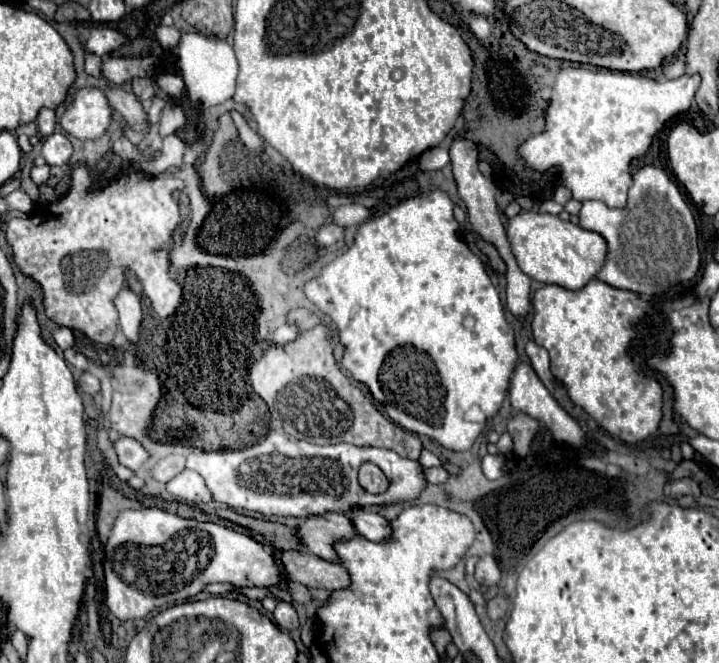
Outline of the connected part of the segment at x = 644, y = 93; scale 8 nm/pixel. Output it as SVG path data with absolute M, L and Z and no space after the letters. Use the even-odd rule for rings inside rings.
M531 65L531 73L539 87L551 89L549 107L545 111L545 129L537 135L531 135L521 147L519 155L525 159L529 169L547 171L549 167L561 167L561 179L567 189L571 189L573 199L593 201L599 199L607 207L623 209L627 203L627 189L631 187L631 161L643 157L649 151L653 137L663 129L665 121L673 115L687 111L693 103L695 89L699 87L699 77L683 75L679 79L657 81L637 73L621 73L609 69L587 69L587 67L567 67L551 71L545 65Z

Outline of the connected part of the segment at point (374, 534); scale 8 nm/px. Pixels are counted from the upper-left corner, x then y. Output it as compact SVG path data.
M353 507L353 517L351 517L351 523L353 527L357 529L359 535L367 537L369 541L383 541L383 537L387 539L389 533L391 533L391 527L389 527L389 521L381 515L377 515L375 511L367 511L367 509L361 509L361 507Z

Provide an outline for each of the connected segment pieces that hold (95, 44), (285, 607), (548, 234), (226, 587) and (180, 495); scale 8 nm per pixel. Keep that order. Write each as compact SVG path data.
M91 27L89 33L87 33L87 39L85 39L85 49L93 55L107 55L111 53L113 49L117 49L121 43L123 43L123 35L117 33L115 29L109 29L109 27Z
M279 601L275 611L273 611L273 615L275 615L277 625L281 629L285 629L285 631L293 631L293 629L299 627L299 617L297 617L297 611L291 607L291 603Z
M521 211L511 217L505 227L511 251L515 255L517 265L535 281L547 285L561 285L565 289L581 289L589 279L597 275L603 267L607 255L607 243L599 233L581 229L571 221L563 221L551 213L531 213Z
M212 583L207 585L203 592L224 596L227 593L235 592L235 587L231 584Z
M189 469L181 471L171 481L167 481L167 491L173 495L173 499L185 501L185 503L209 503L211 501L211 493L205 487L203 479L195 471L189 471Z

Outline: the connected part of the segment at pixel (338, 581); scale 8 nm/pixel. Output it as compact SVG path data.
M305 549L283 551L281 565L289 581L297 581L307 587L321 587L327 591L335 591L349 585L349 575L345 567L309 555L305 553Z

